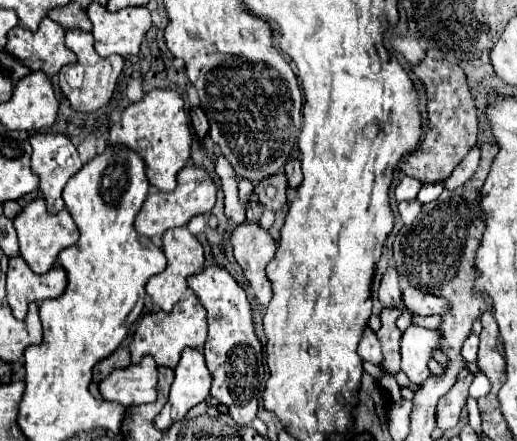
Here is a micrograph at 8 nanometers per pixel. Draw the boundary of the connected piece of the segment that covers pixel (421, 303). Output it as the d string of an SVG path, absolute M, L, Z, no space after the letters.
M407 287L403 291L403 303L405 307L415 313L415 315L443 315L451 309L451 303L443 297L435 297L431 293L425 293L425 291L419 291L419 289L413 289L413 287Z

